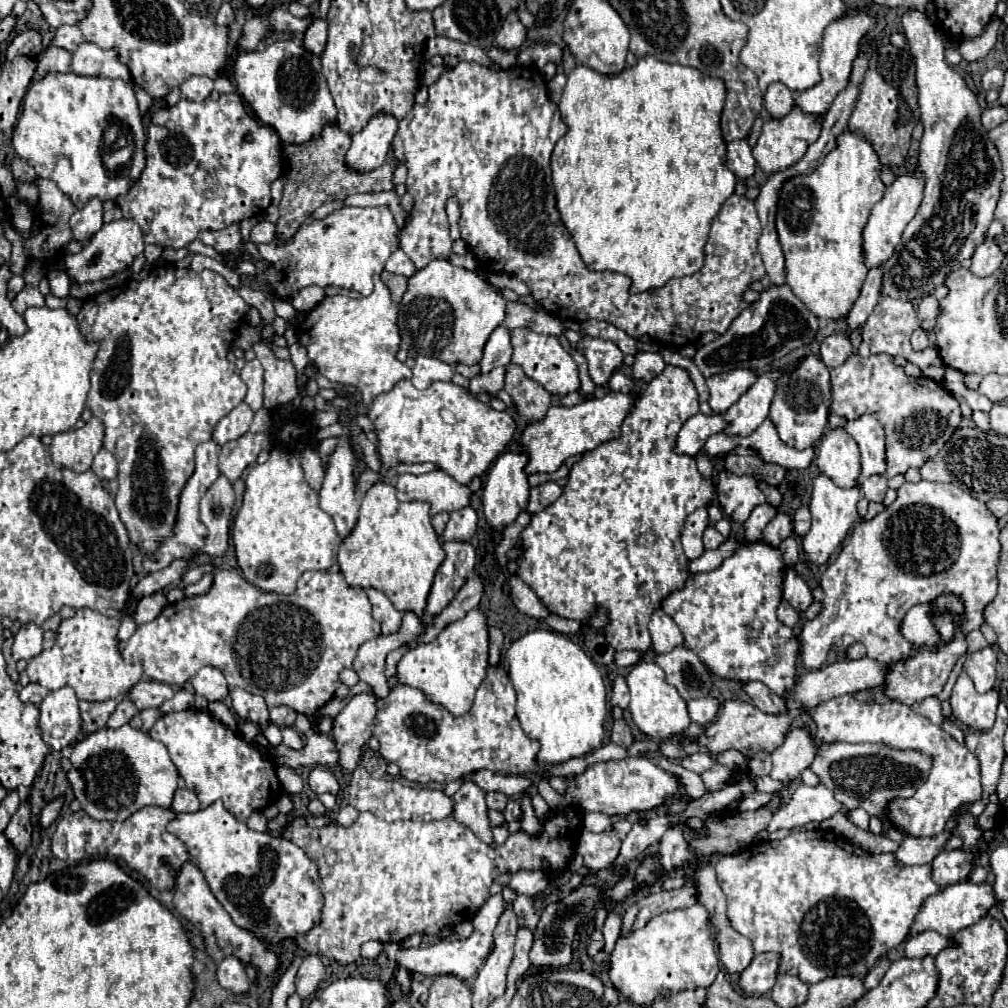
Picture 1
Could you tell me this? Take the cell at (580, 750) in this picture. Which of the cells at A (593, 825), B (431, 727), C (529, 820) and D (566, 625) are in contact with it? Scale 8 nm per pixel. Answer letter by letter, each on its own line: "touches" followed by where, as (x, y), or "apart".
A: apart
B: touches (518, 718)
C: apart
D: touches (559, 632)

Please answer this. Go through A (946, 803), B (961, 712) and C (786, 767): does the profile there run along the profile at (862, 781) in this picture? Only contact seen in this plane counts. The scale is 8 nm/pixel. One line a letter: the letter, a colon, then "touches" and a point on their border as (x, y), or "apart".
A: touches (919, 787)
B: apart
C: touches (815, 756)

